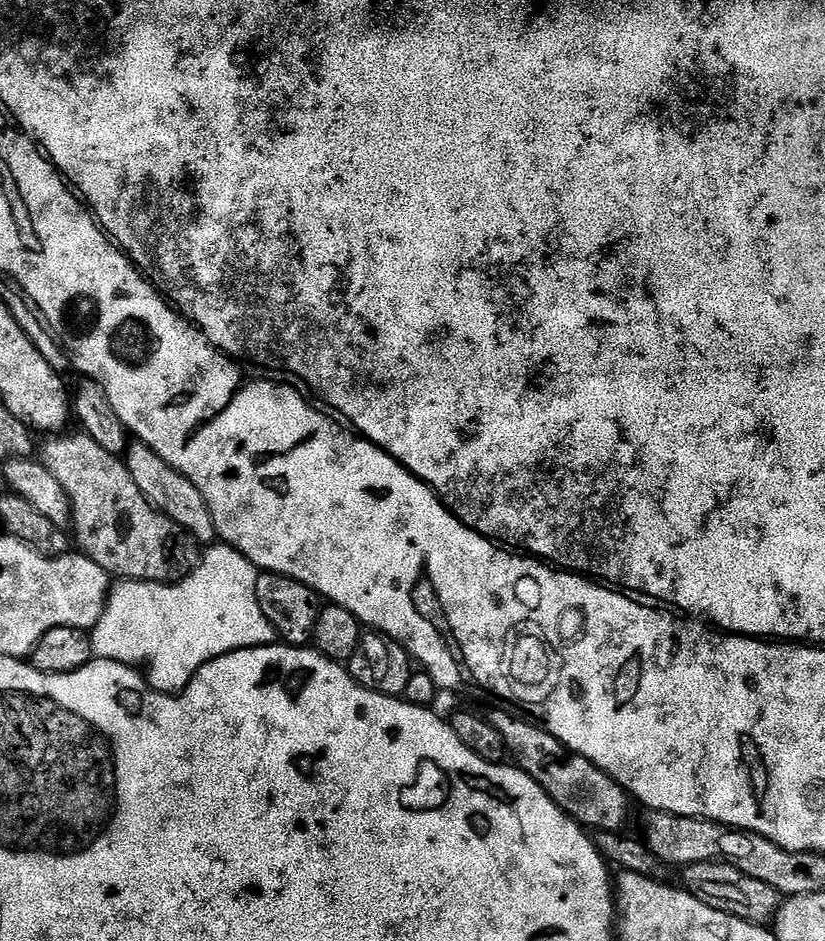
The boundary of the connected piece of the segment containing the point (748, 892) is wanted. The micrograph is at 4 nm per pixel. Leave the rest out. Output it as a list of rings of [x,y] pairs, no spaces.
[[[707,860],[690,864],[683,869],[682,876],[683,887],[702,902],[706,902],[706,906],[729,912],[734,918],[742,918],[751,924],[771,925],[782,903],[782,897],[774,890],[774,886],[766,886],[764,882],[758,882],[758,878],[750,878],[750,874],[742,874],[742,870],[727,862]]]

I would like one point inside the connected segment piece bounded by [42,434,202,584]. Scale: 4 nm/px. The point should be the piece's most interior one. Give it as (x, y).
(115, 525)

